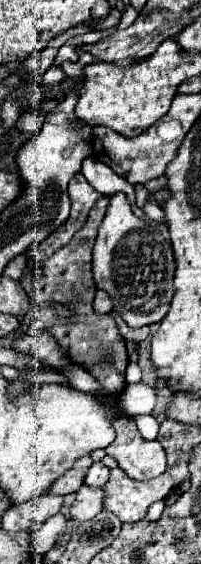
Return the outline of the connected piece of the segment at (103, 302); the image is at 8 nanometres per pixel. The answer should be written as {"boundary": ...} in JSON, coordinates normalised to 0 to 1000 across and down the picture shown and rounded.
{"boundary":[[[483,514],[473,521],[473,532],[463,532],[463,550],[483,557],[542,557],[562,550],[562,539],[552,539],[552,525],[512,521],[502,514]]]}

